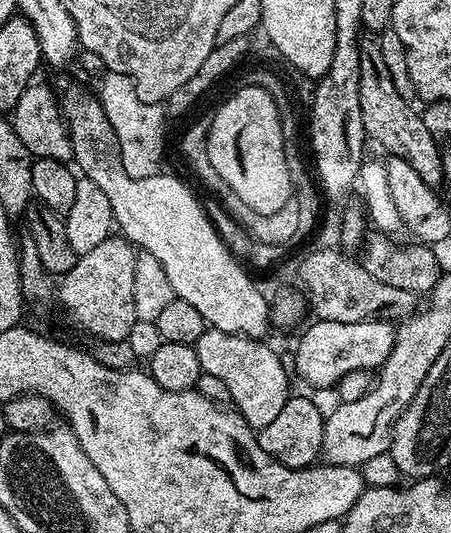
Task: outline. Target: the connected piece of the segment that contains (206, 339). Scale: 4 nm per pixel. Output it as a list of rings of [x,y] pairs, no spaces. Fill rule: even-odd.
[[[211,327],[205,328],[196,340],[196,354],[201,370],[226,383],[226,391],[232,396],[231,404],[241,413],[253,431],[267,427],[288,402],[289,370],[280,361],[281,354],[275,352],[263,340],[246,337],[242,333],[227,333]]]

